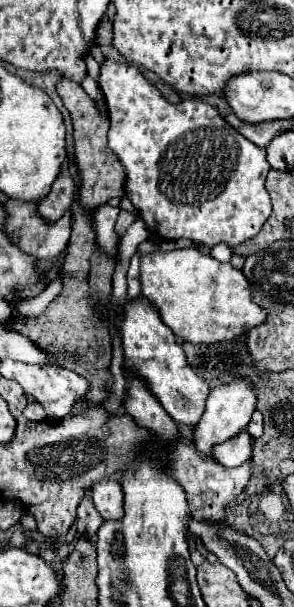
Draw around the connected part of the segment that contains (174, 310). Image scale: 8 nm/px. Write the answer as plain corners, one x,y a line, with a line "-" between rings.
181,248
141,256
141,294
159,308
163,322
175,332
175,336
181,336
183,340
193,344
213,344
233,340
265,322
265,310
253,302
251,284
243,276
243,272
233,268
231,264
217,262
215,258
203,254
197,248

